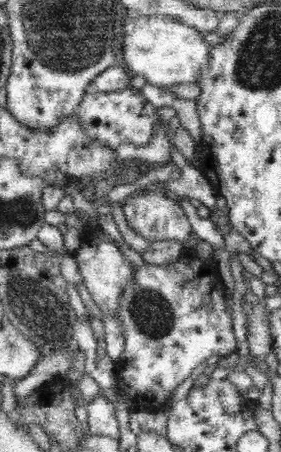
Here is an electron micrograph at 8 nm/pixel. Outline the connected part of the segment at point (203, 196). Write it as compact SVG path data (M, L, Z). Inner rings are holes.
M173 151L171 160L174 161L175 167L181 169L181 175L179 175L179 179L169 178L165 182L167 191L173 191L175 195L199 199L202 205L205 204L209 208L213 216L214 212L218 210L215 205L219 196L216 187L211 185L211 181L207 179L201 169L191 166L179 151Z

